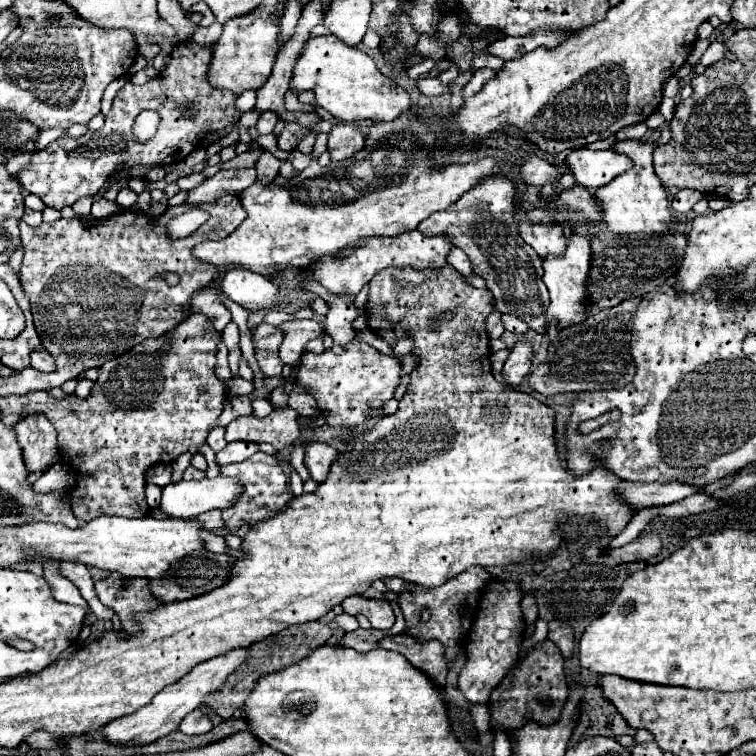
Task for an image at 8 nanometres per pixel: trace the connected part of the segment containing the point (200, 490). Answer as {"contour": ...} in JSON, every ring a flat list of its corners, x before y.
{"contour":[[217,476,199,482,169,484,163,488,161,510,173,518,193,518,209,510,231,508,241,496,241,482]]}

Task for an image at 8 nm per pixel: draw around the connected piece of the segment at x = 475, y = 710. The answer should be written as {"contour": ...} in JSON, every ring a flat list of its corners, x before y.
{"contour":[[475,704,470,709,477,731,482,734,490,730,490,712,486,704]]}

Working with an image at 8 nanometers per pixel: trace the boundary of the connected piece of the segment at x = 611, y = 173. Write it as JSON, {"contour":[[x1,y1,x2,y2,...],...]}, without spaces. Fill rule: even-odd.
{"contour":[[573,150,565,164,569,164,571,174,575,176,577,184,585,188,599,188,609,184,615,176,629,170,633,162,627,156,621,156,613,150,607,152,595,152,595,150]]}

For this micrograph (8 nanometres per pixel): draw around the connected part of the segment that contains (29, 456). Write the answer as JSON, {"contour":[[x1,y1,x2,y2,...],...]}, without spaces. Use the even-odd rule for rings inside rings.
{"contour":[[27,416,15,426,15,432,23,448,25,464,31,472,53,464,55,456,59,454,57,434,45,416]]}

